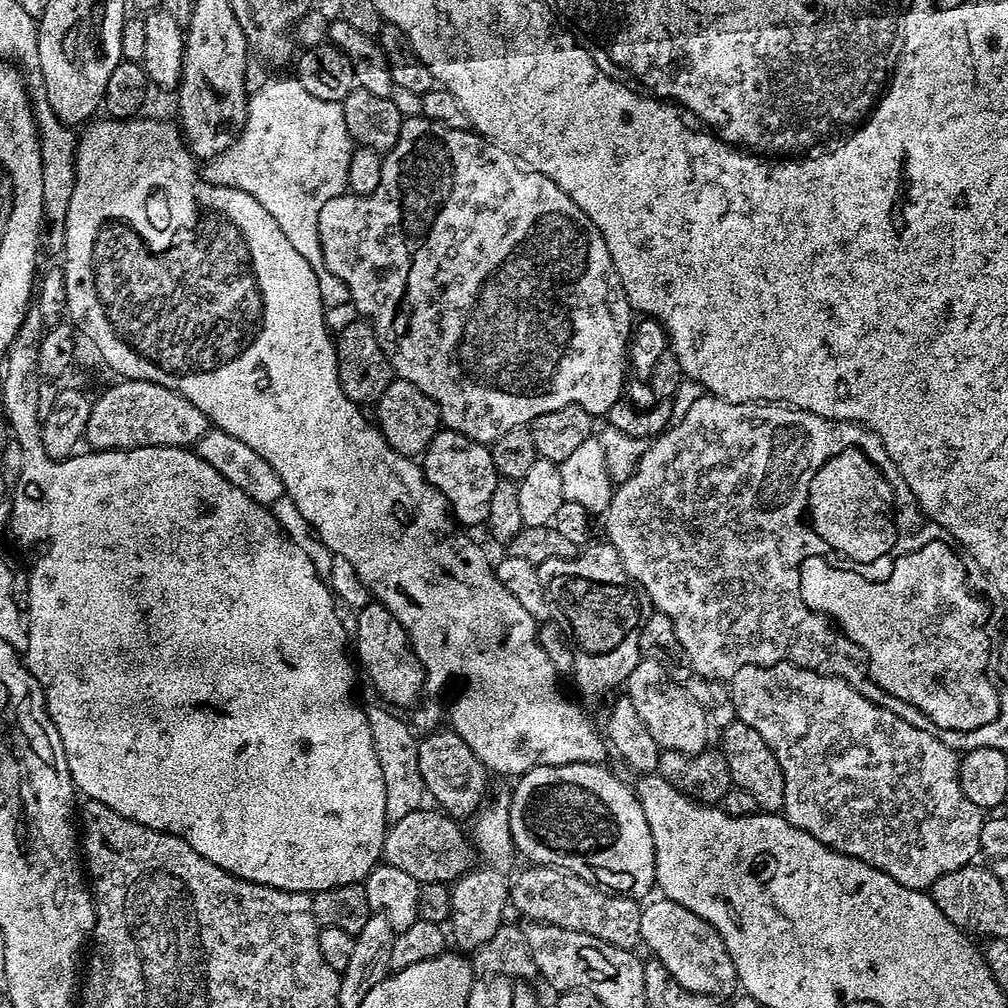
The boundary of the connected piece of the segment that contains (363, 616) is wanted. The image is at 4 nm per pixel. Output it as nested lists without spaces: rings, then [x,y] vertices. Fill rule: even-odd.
[[[369,602],[366,607],[355,613],[355,618],[355,659],[358,664],[360,659],[369,682],[376,687],[377,694],[381,696],[379,699],[385,705],[395,706],[397,709],[407,709],[415,705],[421,699],[420,691],[426,688],[426,677],[422,662],[416,657],[406,630],[398,622],[398,618],[394,618],[394,614],[390,614],[390,610],[386,610],[386,606],[379,602]]]

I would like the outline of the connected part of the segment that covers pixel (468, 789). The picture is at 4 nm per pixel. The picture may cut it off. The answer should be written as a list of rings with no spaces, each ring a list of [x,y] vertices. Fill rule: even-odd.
[[[437,730],[421,735],[418,740],[418,770],[422,770],[425,793],[437,800],[439,807],[453,818],[471,817],[485,803],[489,795],[489,769],[466,746],[466,742],[454,730]]]

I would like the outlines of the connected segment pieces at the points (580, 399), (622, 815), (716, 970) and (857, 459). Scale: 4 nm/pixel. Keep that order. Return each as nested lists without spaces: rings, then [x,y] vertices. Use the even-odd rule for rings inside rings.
[[[421,115],[418,118],[405,120],[402,130],[398,134],[398,142],[391,150],[383,153],[382,182],[378,182],[378,190],[374,190],[369,196],[345,194],[330,198],[330,202],[326,202],[326,206],[322,206],[322,214],[318,214],[318,234],[322,246],[324,268],[330,270],[330,274],[334,274],[348,287],[351,307],[356,307],[360,311],[357,313],[375,328],[378,342],[384,353],[388,355],[389,360],[392,361],[394,368],[404,368],[404,372],[416,372],[416,376],[421,380],[423,376],[428,376],[428,340],[420,340],[420,336],[424,336],[424,332],[412,332],[412,336],[416,336],[416,340],[408,340],[408,344],[404,344],[404,336],[400,335],[400,332],[404,332],[404,324],[408,324],[408,320],[416,320],[416,316],[420,316],[420,312],[428,312],[428,304],[432,304],[432,308],[436,308],[436,300],[440,300],[440,340],[436,340],[436,344],[440,344],[440,372],[447,372],[447,369],[444,368],[444,360],[452,360],[452,356],[460,356],[460,364],[468,364],[468,360],[472,360],[472,392],[476,392],[476,396],[472,396],[472,408],[456,408],[456,404],[452,404],[452,400],[448,400],[448,408],[441,408],[443,412],[448,412],[448,420],[452,420],[452,424],[456,424],[456,432],[461,432],[462,435],[476,440],[479,444],[491,445],[493,440],[497,440],[502,434],[506,434],[506,430],[531,425],[534,418],[538,418],[550,410],[562,410],[562,406],[567,404],[582,406],[582,410],[589,412],[593,418],[600,418],[610,410],[610,406],[614,406],[614,402],[621,400],[623,392],[620,391],[624,388],[624,370],[626,372],[629,339],[634,329],[634,319],[632,320],[634,309],[632,303],[626,298],[622,278],[618,278],[618,274],[614,270],[614,262],[610,258],[610,250],[606,250],[606,242],[602,238],[602,234],[594,226],[594,222],[590,222],[586,218],[586,214],[570,198],[570,194],[563,192],[557,184],[550,182],[550,178],[546,178],[542,173],[533,172],[527,167],[521,166],[515,156],[511,156],[509,152],[502,150],[502,146],[498,146],[494,141],[484,139],[479,132],[447,128],[438,122],[430,122]],[[397,324],[400,324],[400,332],[394,329]]]
[[[563,764],[562,766],[536,766],[523,773],[515,781],[516,788],[511,789],[512,801],[510,810],[510,834],[515,851],[525,856],[525,861],[536,866],[547,866],[549,868],[562,868],[565,872],[573,872],[578,878],[582,878],[588,884],[594,884],[603,888],[606,892],[615,892],[617,896],[630,896],[633,898],[644,898],[648,891],[653,891],[656,882],[656,851],[654,850],[654,838],[650,834],[650,826],[646,822],[646,814],[642,814],[640,799],[635,791],[628,788],[608,769],[604,764]]]
[[[657,898],[653,904],[645,903],[642,908],[643,947],[649,948],[651,955],[666,966],[666,970],[681,986],[691,992],[715,996],[717,998],[731,997],[732,987],[737,987],[736,967],[722,942],[722,938],[698,914],[686,910],[673,900]]]
[[[859,447],[842,450],[842,454],[834,454],[830,462],[814,474],[808,491],[808,510],[812,529],[819,534],[822,542],[834,546],[836,554],[846,556],[853,565],[868,564],[872,560],[882,558],[882,554],[893,551],[896,544],[896,528],[894,515],[894,488],[888,480],[872,465],[872,460]]]

